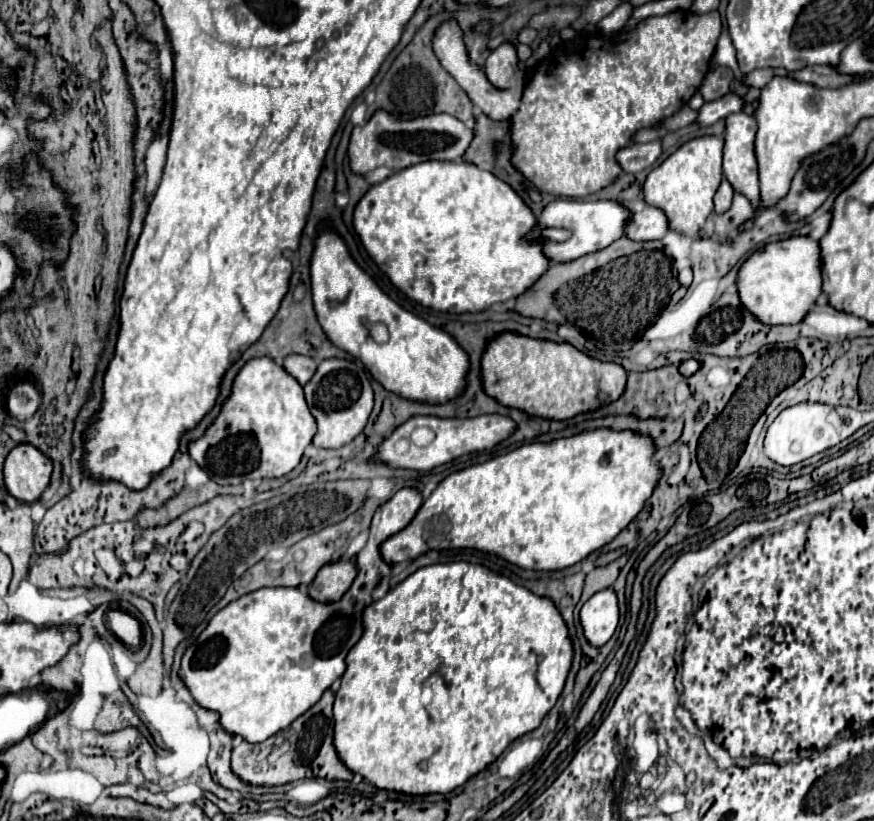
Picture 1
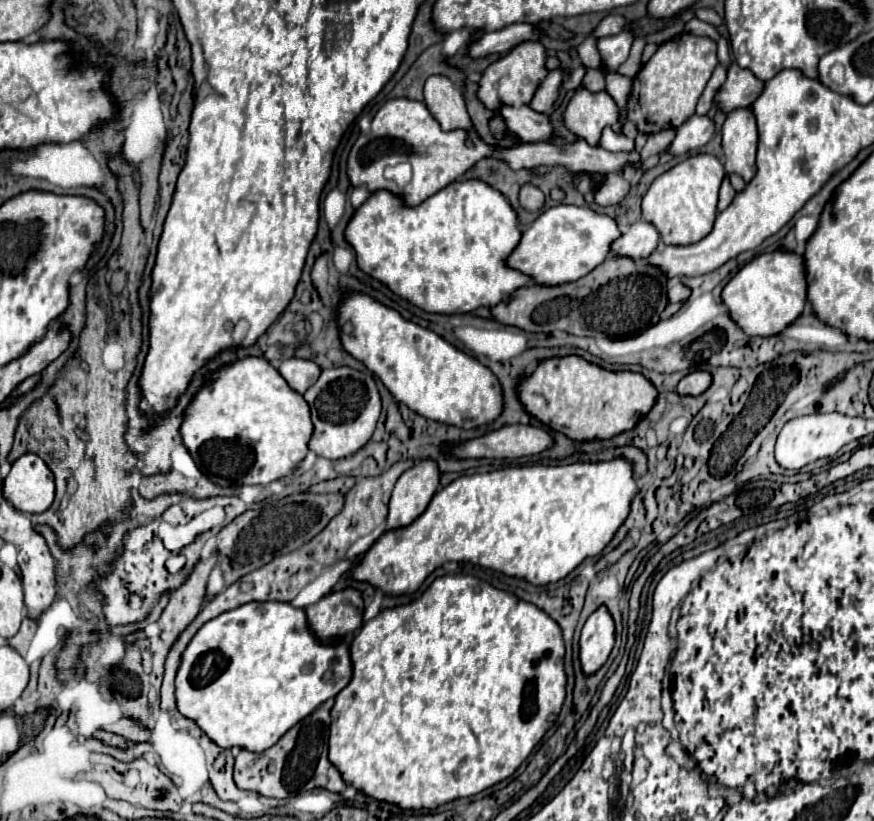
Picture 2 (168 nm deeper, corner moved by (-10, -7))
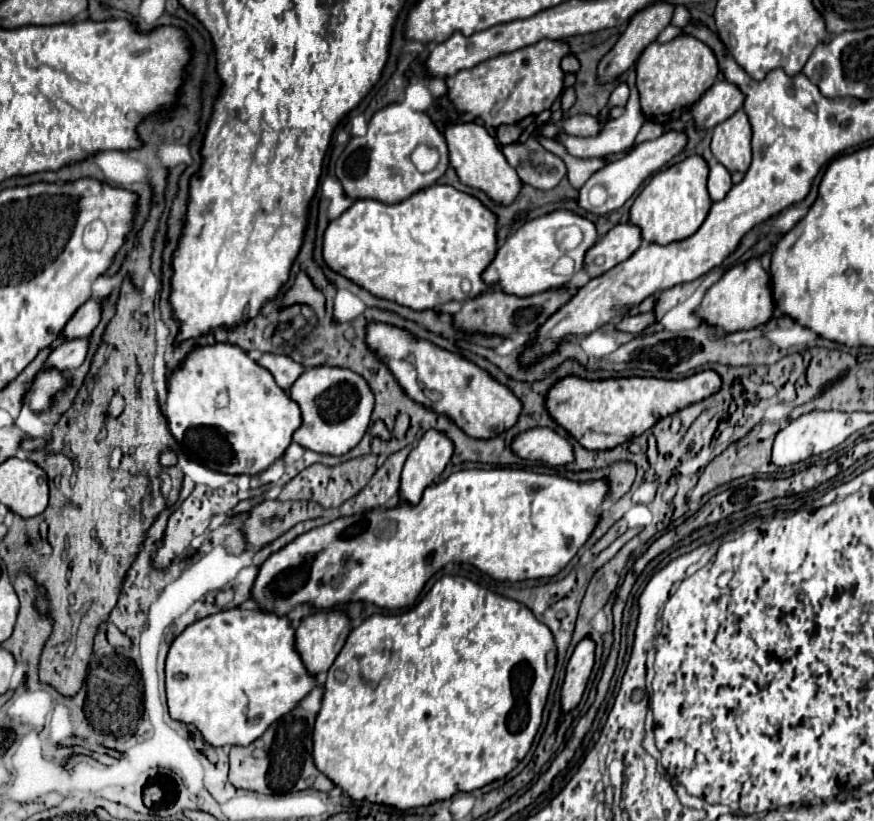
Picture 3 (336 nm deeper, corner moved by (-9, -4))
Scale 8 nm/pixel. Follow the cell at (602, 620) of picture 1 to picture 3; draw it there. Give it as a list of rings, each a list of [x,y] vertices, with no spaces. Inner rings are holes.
[[[583,637],[575,647],[567,665],[563,697],[561,697],[563,711],[571,711],[581,701],[581,695],[587,687],[593,665],[595,665],[595,641],[591,637]]]

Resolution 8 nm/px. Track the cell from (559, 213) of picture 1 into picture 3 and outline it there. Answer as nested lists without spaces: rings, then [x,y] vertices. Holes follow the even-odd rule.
[[[567,209],[551,211],[547,215],[541,215],[537,219],[523,223],[499,247],[493,263],[485,269],[483,279],[485,283],[497,285],[505,293],[511,293],[517,297],[535,295],[541,291],[549,291],[553,287],[567,285],[574,273],[585,267],[585,255],[597,243],[597,239],[599,239],[597,227],[587,217],[581,217]]]

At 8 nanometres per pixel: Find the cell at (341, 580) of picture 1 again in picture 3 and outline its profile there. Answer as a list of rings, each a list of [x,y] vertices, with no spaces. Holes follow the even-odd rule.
[[[319,611],[301,621],[295,631],[295,647],[309,669],[319,675],[327,671],[351,633],[351,621],[343,611]]]

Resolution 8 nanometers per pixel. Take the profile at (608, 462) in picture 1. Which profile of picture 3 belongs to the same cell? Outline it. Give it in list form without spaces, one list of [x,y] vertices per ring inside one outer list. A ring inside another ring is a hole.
[[[511,467],[459,471],[445,481],[427,487],[417,505],[399,503],[391,511],[369,511],[365,515],[343,517],[301,535],[297,543],[289,543],[285,551],[271,555],[261,565],[253,587],[253,599],[261,603],[263,611],[273,611],[277,615],[287,615],[299,603],[327,609],[347,601],[369,601],[383,609],[399,609],[413,605],[427,579],[451,561],[475,565],[497,581],[555,577],[595,531],[601,519],[595,511],[601,507],[607,493],[607,479],[571,481],[561,475]]]

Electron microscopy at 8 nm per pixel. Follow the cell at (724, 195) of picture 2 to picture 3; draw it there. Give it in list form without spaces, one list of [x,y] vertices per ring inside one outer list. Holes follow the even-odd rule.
[[[719,163],[715,167],[711,167],[711,173],[709,173],[709,195],[711,195],[711,199],[721,201],[729,193],[731,187],[733,187],[731,173]]]

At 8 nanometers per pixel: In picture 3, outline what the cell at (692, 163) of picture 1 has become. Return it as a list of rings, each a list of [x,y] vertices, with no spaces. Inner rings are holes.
[[[701,155],[687,157],[681,163],[675,163],[669,169],[655,173],[631,207],[631,223],[641,227],[643,239],[665,245],[691,237],[707,219],[713,203],[707,191],[707,177],[709,165]]]

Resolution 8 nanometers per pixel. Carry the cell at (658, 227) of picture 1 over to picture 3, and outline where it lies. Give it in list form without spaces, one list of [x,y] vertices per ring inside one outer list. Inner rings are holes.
[[[633,223],[615,225],[605,237],[601,237],[585,257],[585,269],[591,277],[603,275],[617,263],[629,259],[643,243],[641,229]]]

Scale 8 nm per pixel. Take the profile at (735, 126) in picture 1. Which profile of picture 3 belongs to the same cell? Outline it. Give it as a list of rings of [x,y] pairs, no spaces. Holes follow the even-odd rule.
[[[743,109],[713,129],[711,151],[731,173],[745,173],[751,165],[751,125]]]

